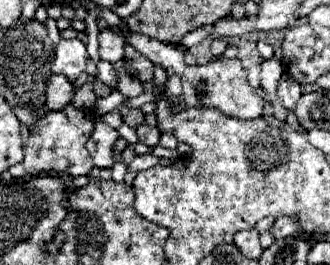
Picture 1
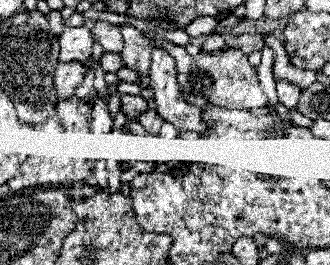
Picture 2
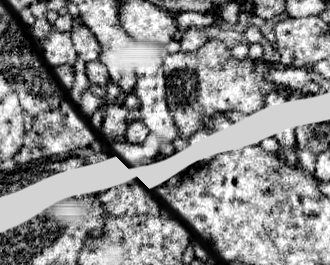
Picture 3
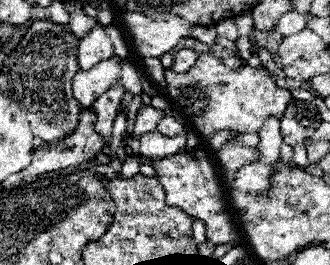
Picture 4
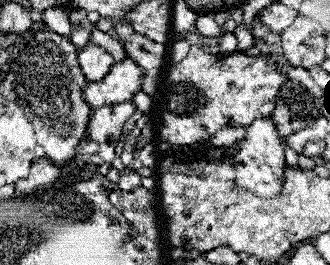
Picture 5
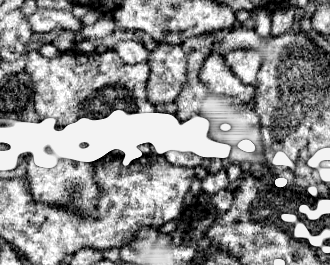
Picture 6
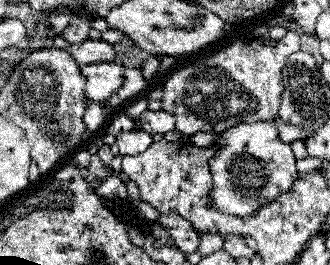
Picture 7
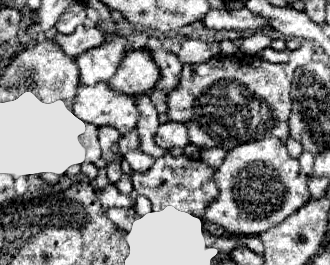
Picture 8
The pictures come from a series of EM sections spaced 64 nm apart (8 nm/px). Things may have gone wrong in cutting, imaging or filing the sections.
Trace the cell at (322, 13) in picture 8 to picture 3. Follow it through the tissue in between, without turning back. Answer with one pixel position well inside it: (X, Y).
(299, 41)

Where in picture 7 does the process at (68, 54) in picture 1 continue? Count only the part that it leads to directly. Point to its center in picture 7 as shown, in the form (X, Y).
(102, 79)

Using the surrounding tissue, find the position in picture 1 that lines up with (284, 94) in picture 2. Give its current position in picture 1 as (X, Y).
(283, 102)

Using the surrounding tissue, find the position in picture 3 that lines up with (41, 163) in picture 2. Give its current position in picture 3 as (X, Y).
(46, 128)

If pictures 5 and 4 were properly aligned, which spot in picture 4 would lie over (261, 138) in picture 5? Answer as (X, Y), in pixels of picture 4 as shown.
(263, 147)

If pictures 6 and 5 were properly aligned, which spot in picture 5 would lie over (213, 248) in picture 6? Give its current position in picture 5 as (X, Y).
(141, 249)

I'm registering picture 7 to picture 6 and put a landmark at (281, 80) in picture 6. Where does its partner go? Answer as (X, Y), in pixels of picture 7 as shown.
(57, 92)

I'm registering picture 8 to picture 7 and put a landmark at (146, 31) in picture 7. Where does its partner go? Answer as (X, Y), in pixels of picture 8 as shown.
(135, 16)

